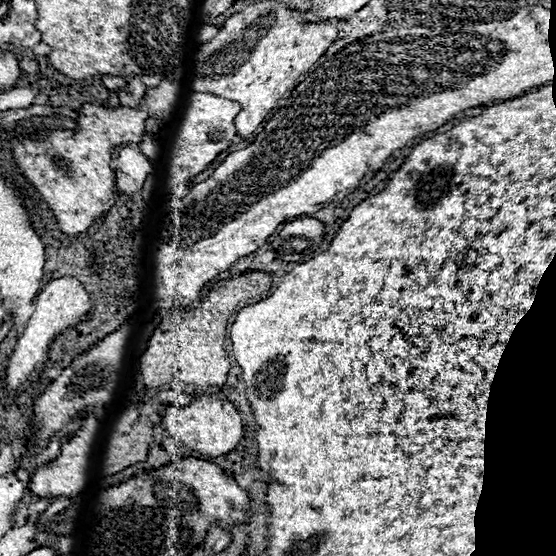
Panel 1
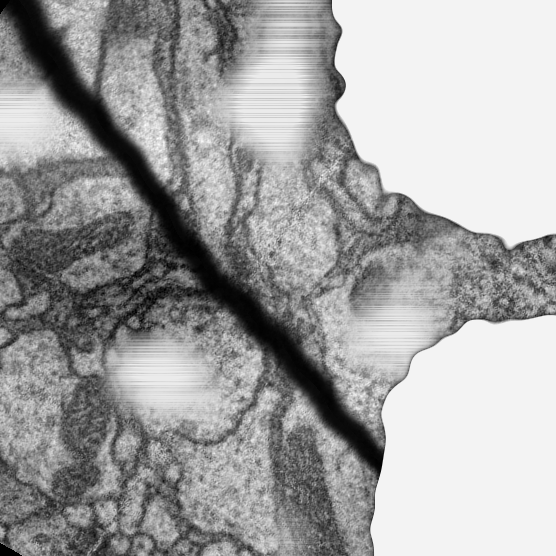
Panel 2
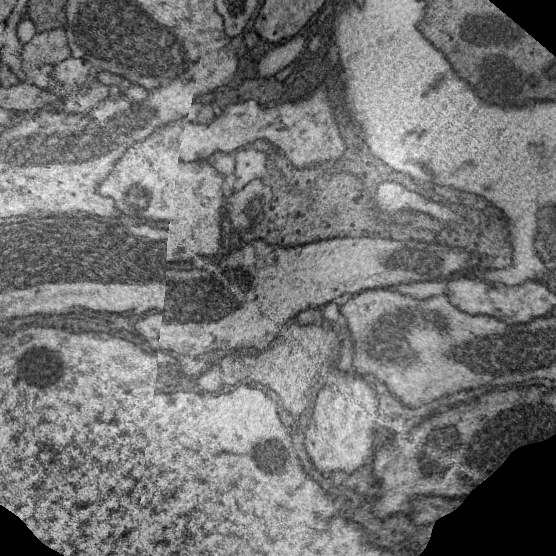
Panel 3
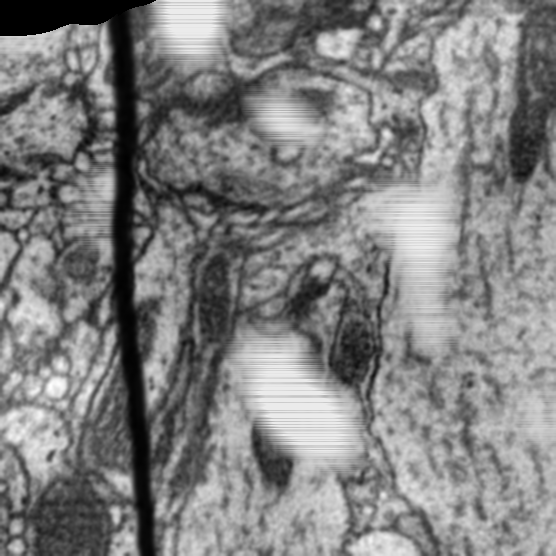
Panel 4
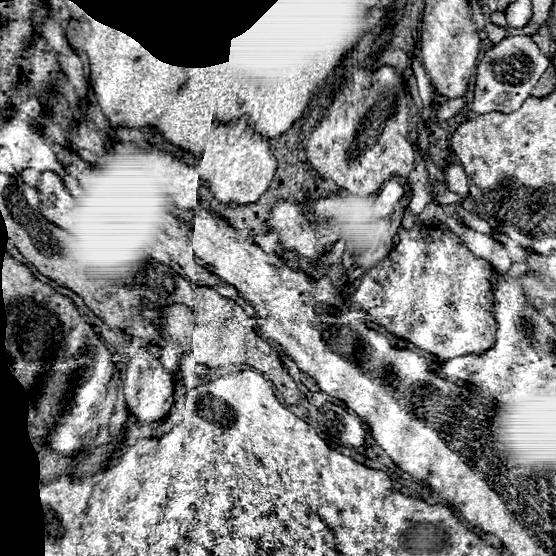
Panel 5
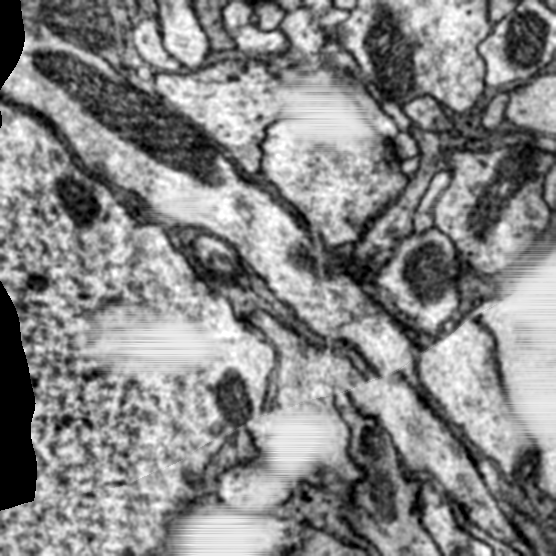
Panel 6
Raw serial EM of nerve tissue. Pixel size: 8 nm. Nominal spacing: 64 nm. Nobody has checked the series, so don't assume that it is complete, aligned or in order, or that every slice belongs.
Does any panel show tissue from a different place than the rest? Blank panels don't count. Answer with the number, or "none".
4

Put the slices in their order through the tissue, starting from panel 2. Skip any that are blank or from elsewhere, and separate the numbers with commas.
2, 6, 5, 1, 3

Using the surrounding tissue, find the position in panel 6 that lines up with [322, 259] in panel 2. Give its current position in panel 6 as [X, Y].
[286, 389]

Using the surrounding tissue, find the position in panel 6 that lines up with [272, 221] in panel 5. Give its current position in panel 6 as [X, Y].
[435, 315]

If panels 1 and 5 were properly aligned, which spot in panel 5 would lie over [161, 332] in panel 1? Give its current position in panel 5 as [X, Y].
[230, 308]

